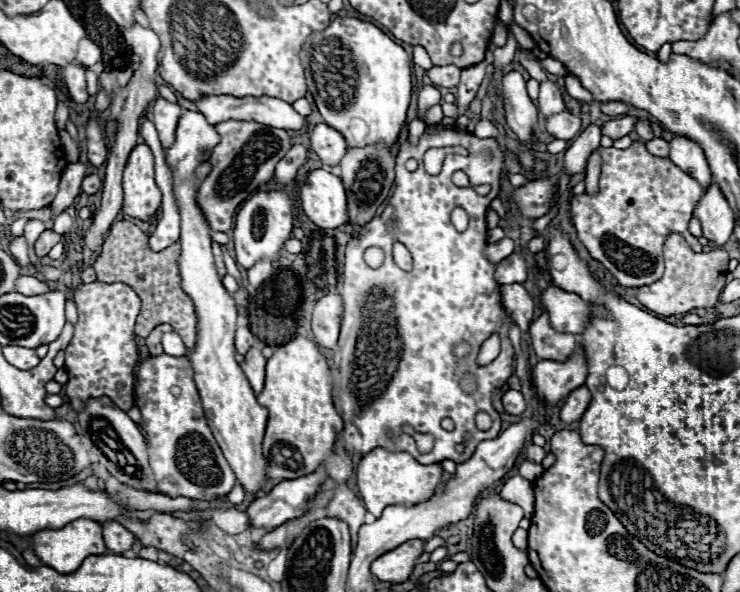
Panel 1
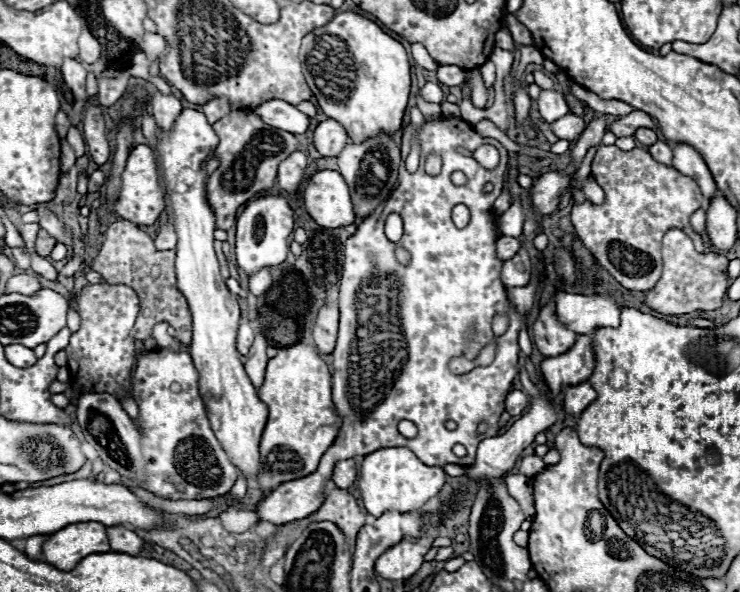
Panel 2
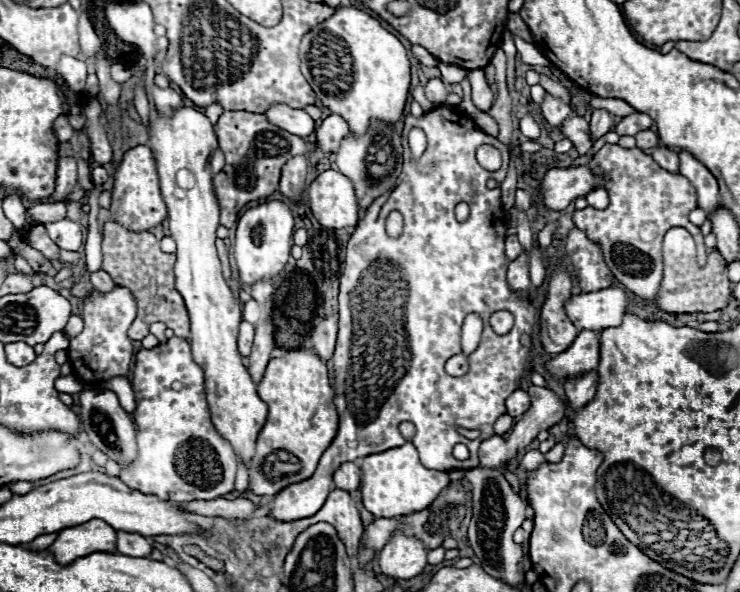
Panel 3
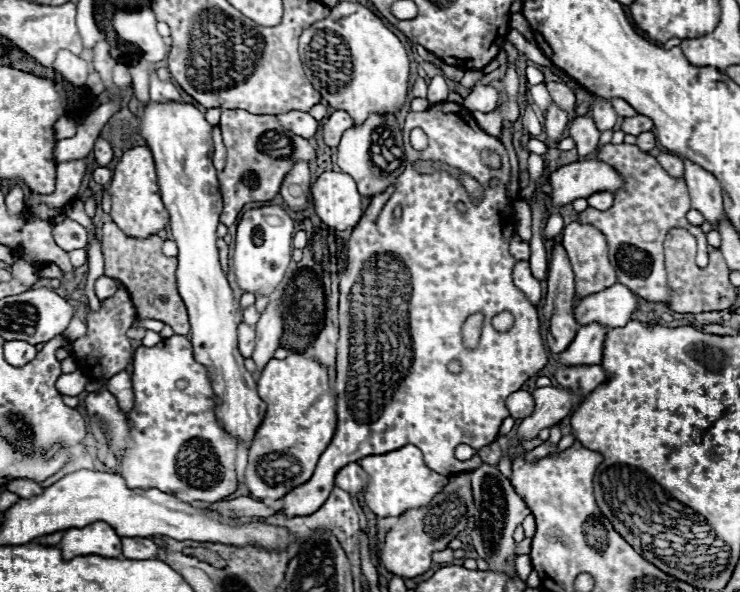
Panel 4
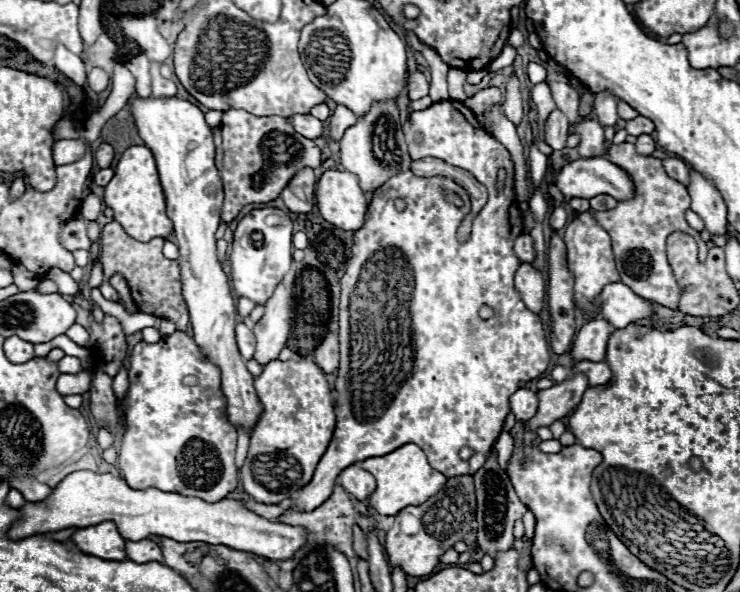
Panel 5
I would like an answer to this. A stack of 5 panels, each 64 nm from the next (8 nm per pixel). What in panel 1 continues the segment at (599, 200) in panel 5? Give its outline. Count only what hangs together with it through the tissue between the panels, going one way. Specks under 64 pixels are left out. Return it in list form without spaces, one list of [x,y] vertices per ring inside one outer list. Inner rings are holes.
[[[596,151],[593,152],[588,160],[585,177],[585,191],[590,194],[598,192],[601,163],[601,156]]]

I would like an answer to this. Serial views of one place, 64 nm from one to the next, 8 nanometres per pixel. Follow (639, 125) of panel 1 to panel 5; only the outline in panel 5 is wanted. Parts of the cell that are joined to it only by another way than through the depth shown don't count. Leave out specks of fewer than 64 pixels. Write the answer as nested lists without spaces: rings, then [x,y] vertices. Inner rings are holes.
[[[642,134],[642,136],[638,136],[636,150],[638,150],[638,154],[650,156],[650,154],[656,150],[656,142],[652,140],[652,136],[650,136],[650,134]]]

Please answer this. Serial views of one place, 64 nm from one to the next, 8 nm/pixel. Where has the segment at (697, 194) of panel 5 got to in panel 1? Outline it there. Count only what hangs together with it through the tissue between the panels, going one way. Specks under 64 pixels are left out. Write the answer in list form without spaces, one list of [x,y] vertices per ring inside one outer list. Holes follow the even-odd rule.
[[[674,136],[670,140],[670,160],[680,170],[684,170],[692,178],[696,178],[702,188],[706,188],[710,184],[710,168],[708,168],[706,156],[694,140],[690,140],[686,136]]]

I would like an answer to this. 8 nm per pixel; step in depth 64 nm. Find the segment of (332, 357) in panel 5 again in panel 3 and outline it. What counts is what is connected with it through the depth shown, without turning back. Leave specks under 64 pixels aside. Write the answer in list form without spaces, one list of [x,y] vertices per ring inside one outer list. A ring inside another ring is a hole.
[[[338,314],[324,316],[312,330],[312,342],[314,342],[314,352],[322,360],[330,360],[334,354],[334,344],[336,344],[336,332],[338,332]]]

